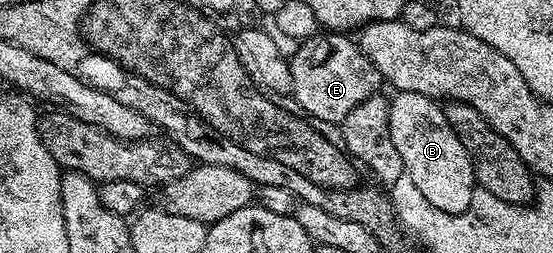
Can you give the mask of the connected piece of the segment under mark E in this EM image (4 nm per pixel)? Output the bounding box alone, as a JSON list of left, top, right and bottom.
[289,31,383,123]

